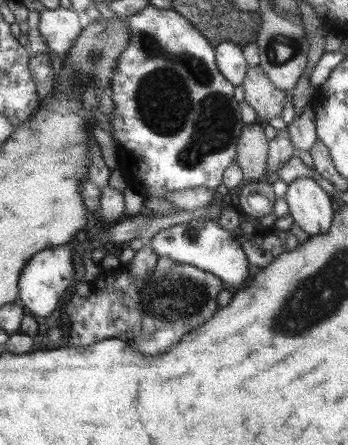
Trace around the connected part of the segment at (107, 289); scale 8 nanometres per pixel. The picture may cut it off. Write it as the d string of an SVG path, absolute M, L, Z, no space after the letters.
M159 257L156 267L143 278L133 278L125 265L114 263L111 268L102 265L101 276L92 282L93 290L90 297L75 293L67 302L67 314L70 317L71 331L67 338L68 346L80 347L94 345L103 339L118 338L132 342L141 355L160 355L176 345L182 336L201 327L219 310L219 296L224 290L225 282L213 273L198 269L186 263L176 263L165 257Z

